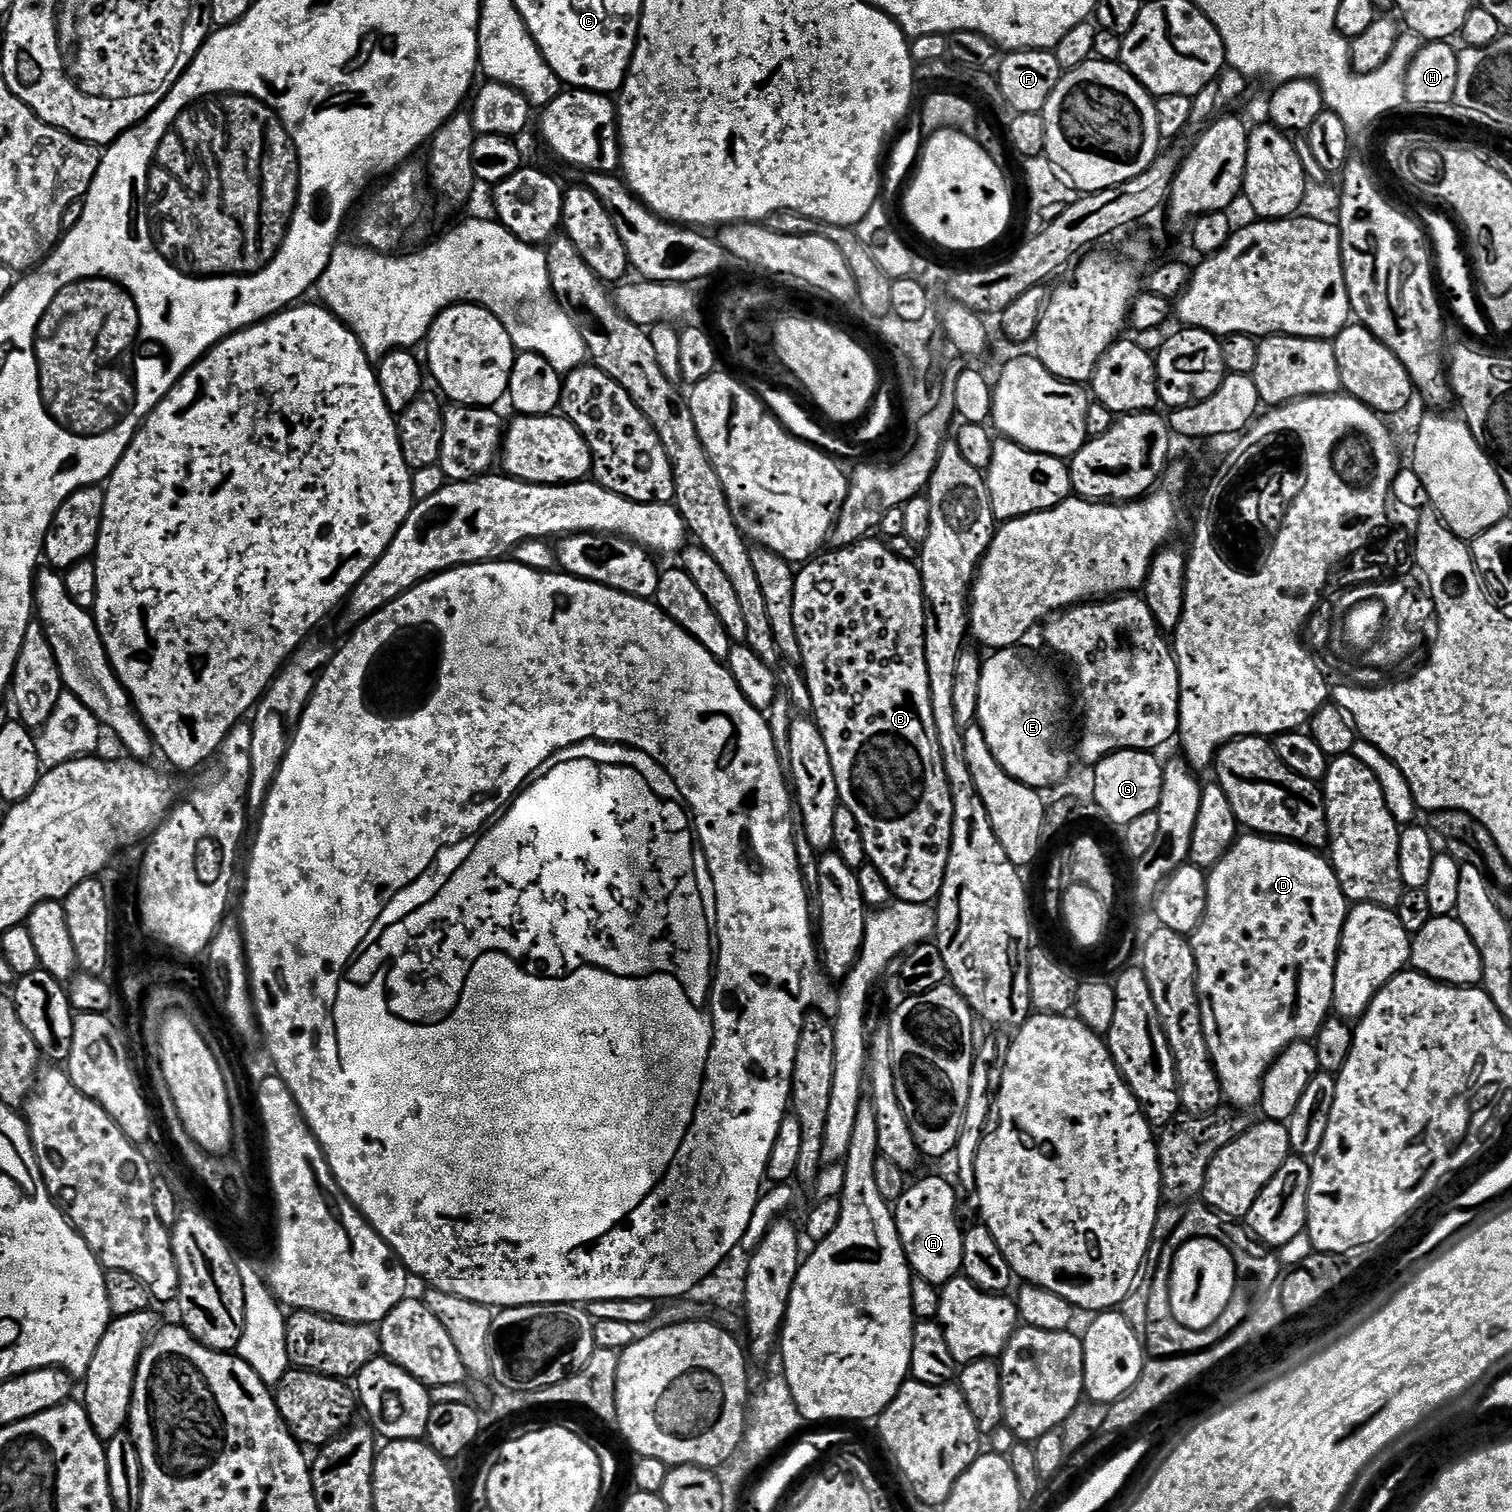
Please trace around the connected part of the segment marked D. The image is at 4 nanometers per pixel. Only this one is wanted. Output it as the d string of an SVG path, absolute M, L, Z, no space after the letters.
M1244 834L1232 845L1232 849L1207 873L1208 906L1200 927L1191 934L1192 949L1196 955L1196 989L1200 991L1206 1005L1210 1024L1216 1027L1214 1042L1210 1043L1210 1054L1220 1079L1220 1091L1229 1105L1240 1110L1252 1110L1260 1103L1264 1079L1270 1066L1292 1044L1315 1041L1324 1023L1333 1015L1334 970L1340 953L1340 939L1348 917L1350 902L1338 882L1338 874L1332 869L1331 859L1315 848L1305 848L1290 840L1277 840L1271 836Z

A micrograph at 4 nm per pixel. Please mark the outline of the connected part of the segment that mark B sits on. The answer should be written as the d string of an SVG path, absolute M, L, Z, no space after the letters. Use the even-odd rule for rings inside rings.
M865 538L848 547L837 547L834 552L825 551L808 561L796 572L794 582L794 634L798 634L800 647L799 661L804 664L804 680L808 683L807 699L812 700L811 715L826 738L826 748L830 750L830 760L834 766L834 778L838 782L838 794L843 807L854 814L864 839L867 863L878 868L878 873L888 883L895 899L908 903L929 904L939 901L944 885L944 875L948 869L948 859L952 849L952 823L954 822L954 802L952 786L948 781L944 755L938 736L938 726L934 720L934 706L930 700L930 670L926 662L926 626L928 610L924 602L924 580L919 567L911 559L900 556L895 547L887 548L883 539Z

